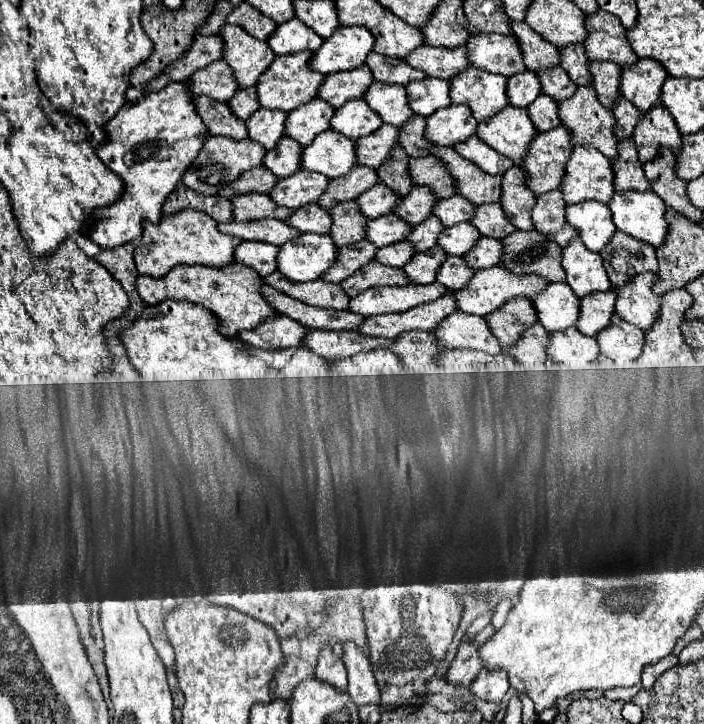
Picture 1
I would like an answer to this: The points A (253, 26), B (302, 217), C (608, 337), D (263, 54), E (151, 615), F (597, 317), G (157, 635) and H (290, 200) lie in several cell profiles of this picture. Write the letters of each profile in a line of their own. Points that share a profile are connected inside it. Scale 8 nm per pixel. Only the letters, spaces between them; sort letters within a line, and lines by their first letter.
A
B
C
D
E G
F
H

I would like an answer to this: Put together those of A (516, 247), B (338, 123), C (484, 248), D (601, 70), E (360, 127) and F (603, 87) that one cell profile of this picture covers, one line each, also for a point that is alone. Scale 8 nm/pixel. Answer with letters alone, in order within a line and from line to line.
A
B E
C
D F

